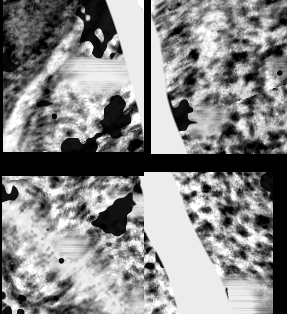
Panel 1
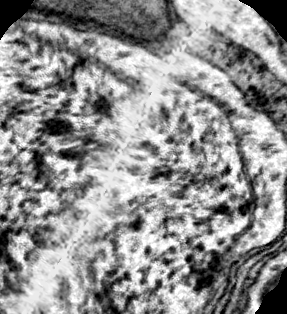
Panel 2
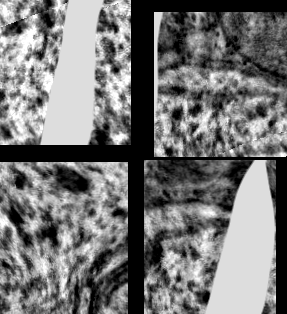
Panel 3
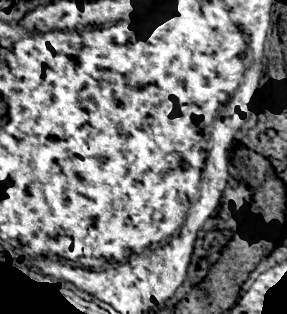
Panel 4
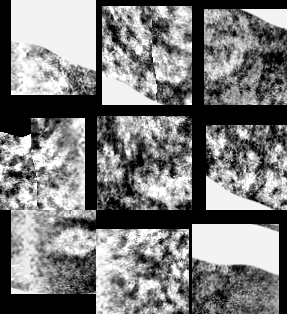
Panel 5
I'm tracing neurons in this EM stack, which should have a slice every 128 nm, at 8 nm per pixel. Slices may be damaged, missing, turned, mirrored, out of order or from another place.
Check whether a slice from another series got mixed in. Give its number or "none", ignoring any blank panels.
5

